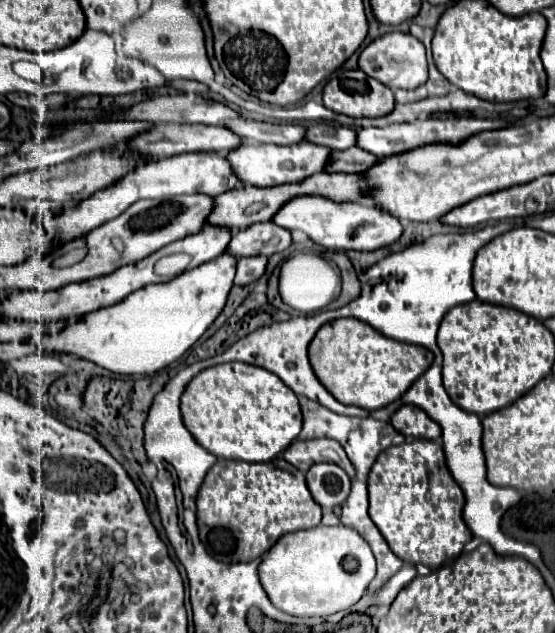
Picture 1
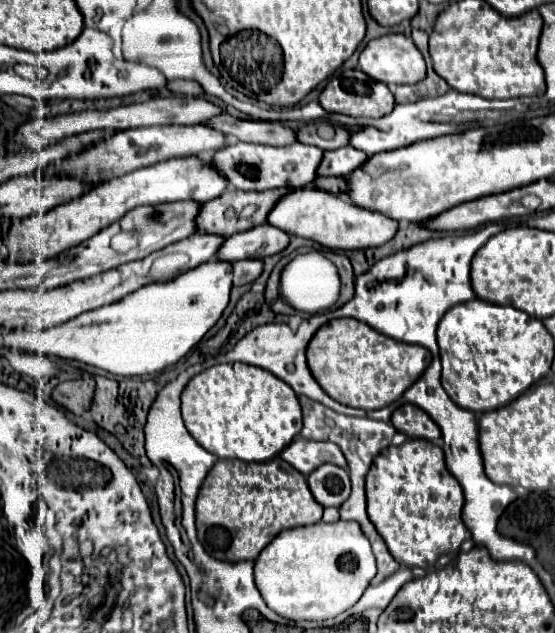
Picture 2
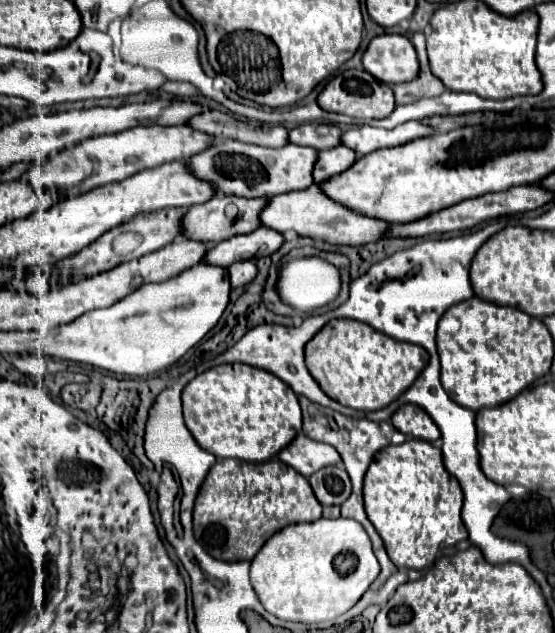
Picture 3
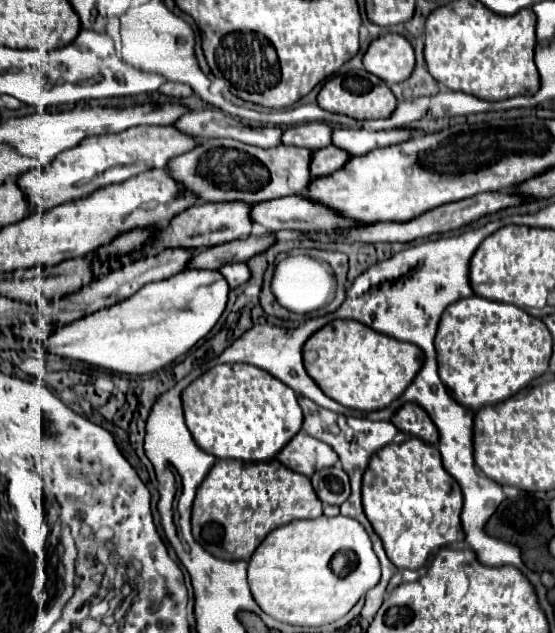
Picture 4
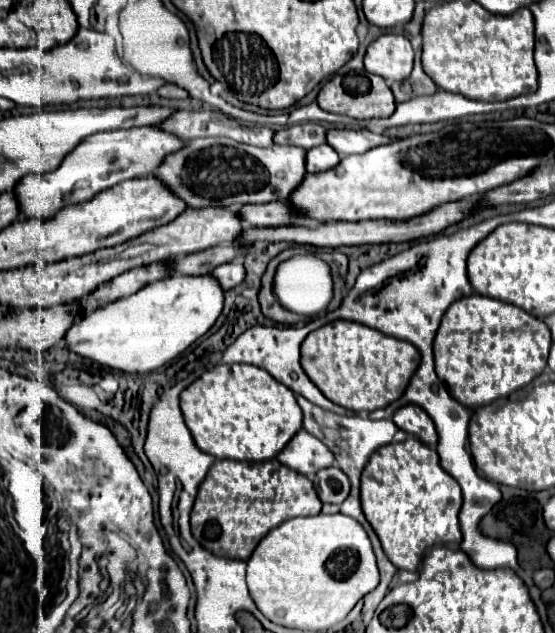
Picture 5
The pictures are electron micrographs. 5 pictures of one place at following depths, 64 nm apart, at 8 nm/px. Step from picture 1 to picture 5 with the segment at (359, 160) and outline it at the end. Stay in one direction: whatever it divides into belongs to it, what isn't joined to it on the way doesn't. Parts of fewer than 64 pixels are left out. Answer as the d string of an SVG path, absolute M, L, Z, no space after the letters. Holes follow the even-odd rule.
M328 144L316 146L316 148L312 148L312 150L306 152L306 170L310 174L332 170L332 168L336 168L336 164L340 164L340 156Z

